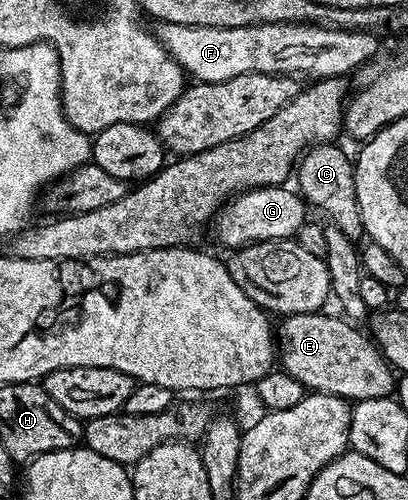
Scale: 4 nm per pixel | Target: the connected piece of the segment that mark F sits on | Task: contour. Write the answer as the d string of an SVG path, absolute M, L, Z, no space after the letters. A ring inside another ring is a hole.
M159 23L157 29L157 38L162 43L164 49L175 58L175 62L183 68L184 72L192 80L200 83L216 83L217 81L229 81L233 77L241 77L245 73L269 73L270 75L290 75L292 77L304 77L311 75L312 80L325 78L337 78L339 76L350 76L350 71L358 69L362 63L367 63L379 51L378 34L370 31L346 31L336 27L322 27L316 23L262 23L261 25L249 25L248 27L198 27L197 25L173 25L172 23Z

